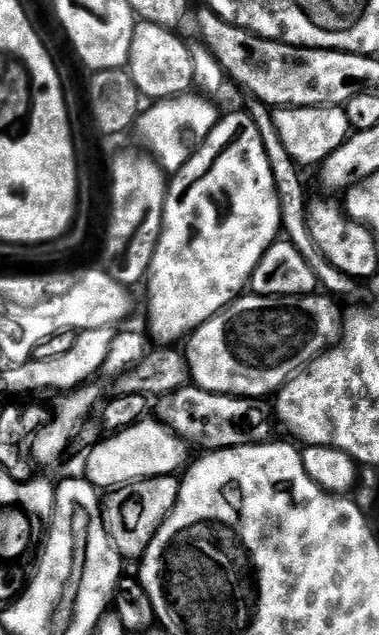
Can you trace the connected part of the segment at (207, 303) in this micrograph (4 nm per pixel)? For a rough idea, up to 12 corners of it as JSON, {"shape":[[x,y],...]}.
{"shape":[[256,121],[173,172],[144,283],[177,344],[239,298],[281,231]]}

